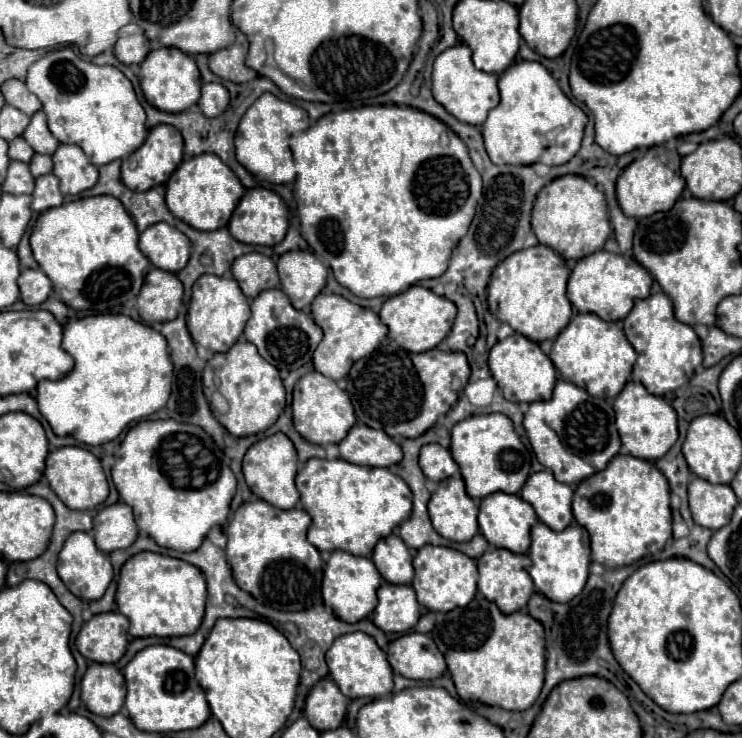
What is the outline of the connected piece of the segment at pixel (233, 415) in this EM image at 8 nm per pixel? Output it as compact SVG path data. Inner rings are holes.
M238 340L228 352L224 354L214 354L212 360L208 360L206 368L204 368L204 376L202 376L202 384L204 384L204 394L210 400L214 390L218 390L226 402L228 402L228 412L220 414L212 408L216 420L232 434L232 436L250 436L250 434L258 434L266 428L270 428L278 416L280 416L280 402L282 408L286 406L286 392L284 392L284 384L280 378L280 372L276 366L268 364L256 350L254 344L246 342L246 340Z

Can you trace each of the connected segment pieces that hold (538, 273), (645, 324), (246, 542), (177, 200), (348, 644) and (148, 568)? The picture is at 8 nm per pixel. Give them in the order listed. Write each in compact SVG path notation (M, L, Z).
M548 246L524 248L510 254L502 260L490 278L488 284L488 306L500 322L510 324L522 336L528 336L532 342L554 340L560 330L568 324L572 314L572 304L566 298L566 282L570 270L560 254Z
M664 292L640 300L624 318L624 334L634 346L638 360L634 364L634 380L642 382L654 396L664 396L690 382L694 370L702 364L700 340L692 326L674 318L672 302Z
M266 500L244 502L226 528L226 556L234 582L274 610L290 612L322 604L322 558L306 540L310 522L308 512L298 508L280 510Z
M200 154L184 160L166 184L166 206L176 218L184 220L196 230L224 228L242 196L244 186L236 174L218 156L212 154Z
M364 632L344 634L334 640L332 648L326 652L326 662L330 668L330 678L338 684L346 698L360 698L360 696L386 696L392 692L392 666L388 664L386 652L378 648L372 636Z
M140 552L122 566L116 590L116 606L118 612L128 616L130 634L136 638L192 634L202 622L204 604L206 580L192 564L154 552Z

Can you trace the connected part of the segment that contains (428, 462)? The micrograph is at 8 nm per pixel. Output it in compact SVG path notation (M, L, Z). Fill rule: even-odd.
M426 444L420 450L418 463L424 476L432 482L440 482L458 472L458 464L452 460L450 452L440 444Z

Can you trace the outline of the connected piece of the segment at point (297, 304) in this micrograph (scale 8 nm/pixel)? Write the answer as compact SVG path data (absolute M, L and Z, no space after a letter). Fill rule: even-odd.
M292 250L278 258L281 289L296 310L312 304L326 286L328 270L316 254L308 250Z

